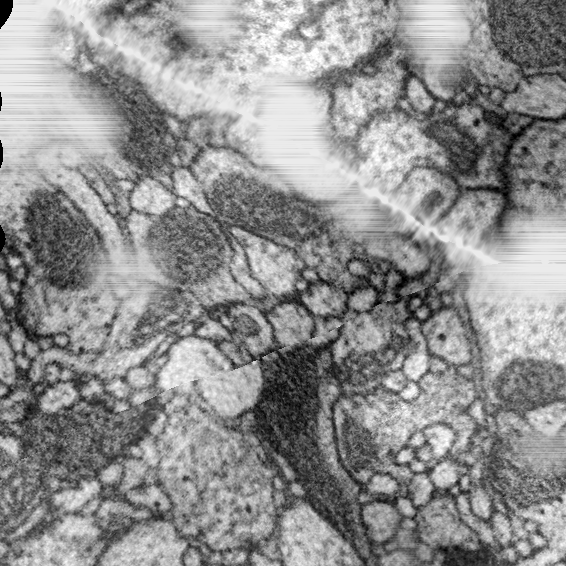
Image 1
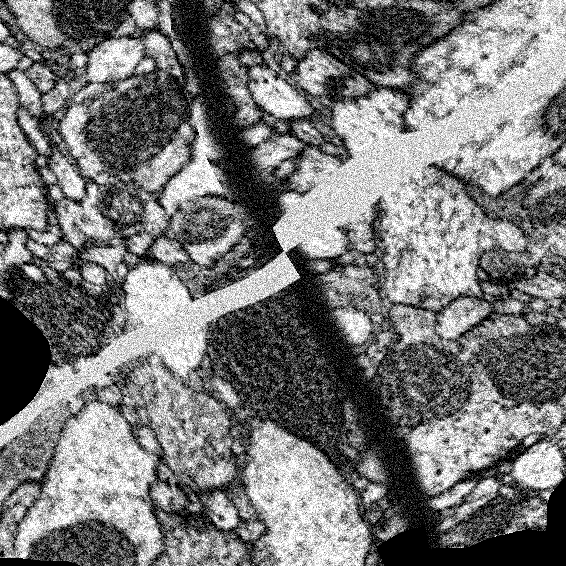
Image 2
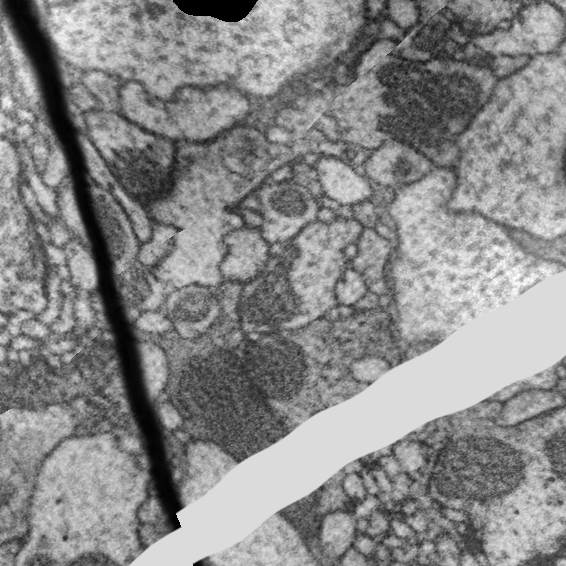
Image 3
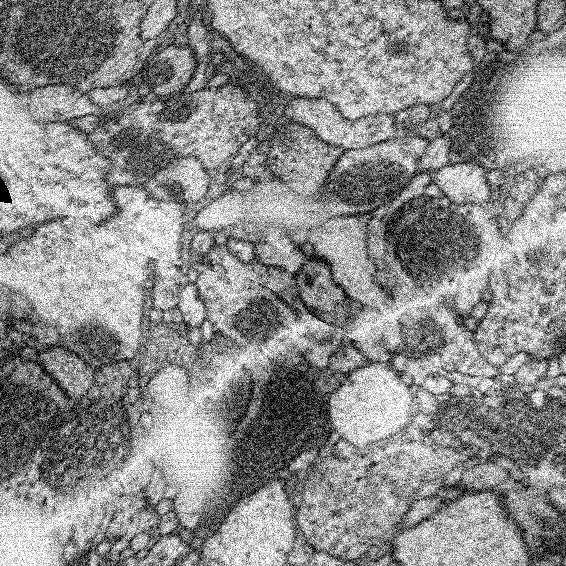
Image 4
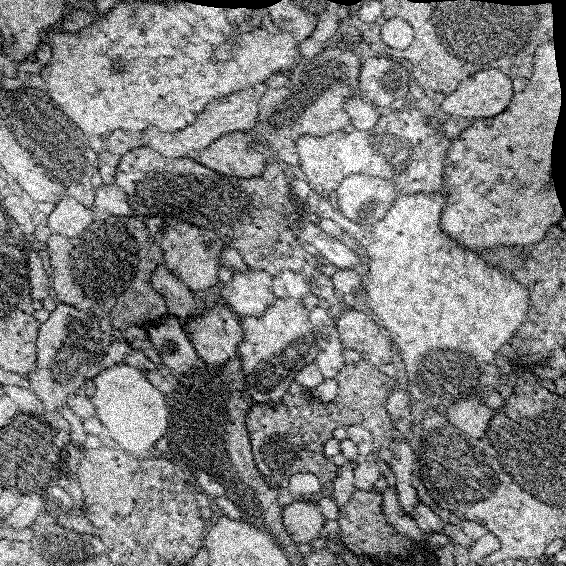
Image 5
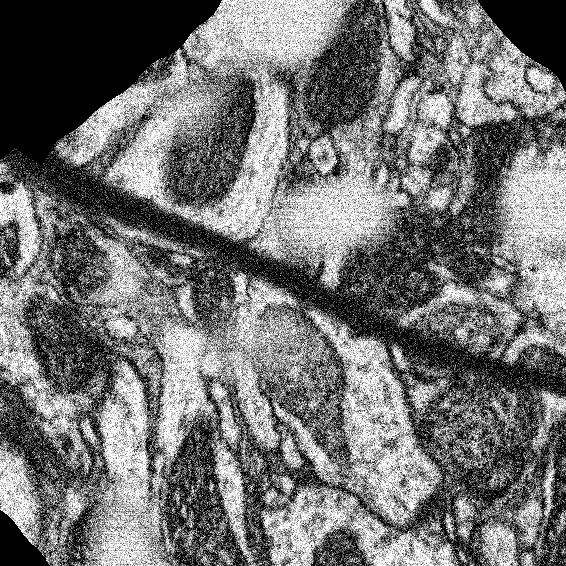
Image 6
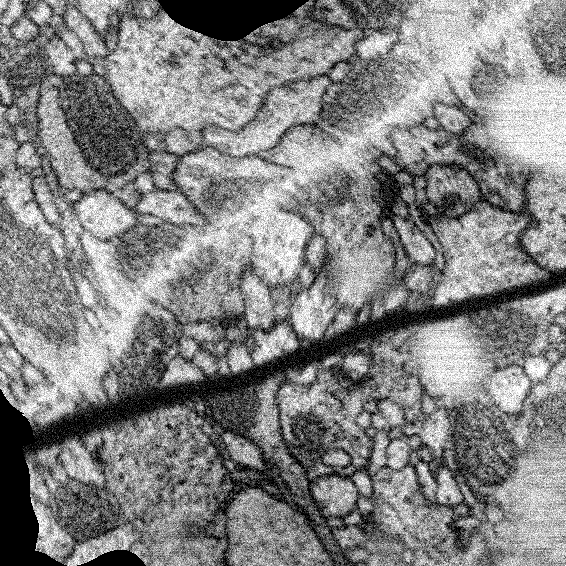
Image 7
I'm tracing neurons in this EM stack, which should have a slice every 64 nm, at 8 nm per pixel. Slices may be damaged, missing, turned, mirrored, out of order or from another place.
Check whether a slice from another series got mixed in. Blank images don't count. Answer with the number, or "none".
6

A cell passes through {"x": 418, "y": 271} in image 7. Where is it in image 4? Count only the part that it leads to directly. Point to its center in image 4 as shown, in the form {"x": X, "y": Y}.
{"x": 202, "y": 242}

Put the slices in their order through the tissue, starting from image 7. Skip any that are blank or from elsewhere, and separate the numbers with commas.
7, 5, 1, 4, 2, 3

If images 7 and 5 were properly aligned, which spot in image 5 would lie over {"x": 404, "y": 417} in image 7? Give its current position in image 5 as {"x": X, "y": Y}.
{"x": 374, "y": 442}

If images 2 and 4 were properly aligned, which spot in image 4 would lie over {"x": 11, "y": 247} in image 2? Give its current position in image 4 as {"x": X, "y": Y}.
{"x": 540, "y": 375}

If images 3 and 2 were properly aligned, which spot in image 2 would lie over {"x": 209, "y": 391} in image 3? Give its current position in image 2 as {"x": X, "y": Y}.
{"x": 253, "y": 352}

